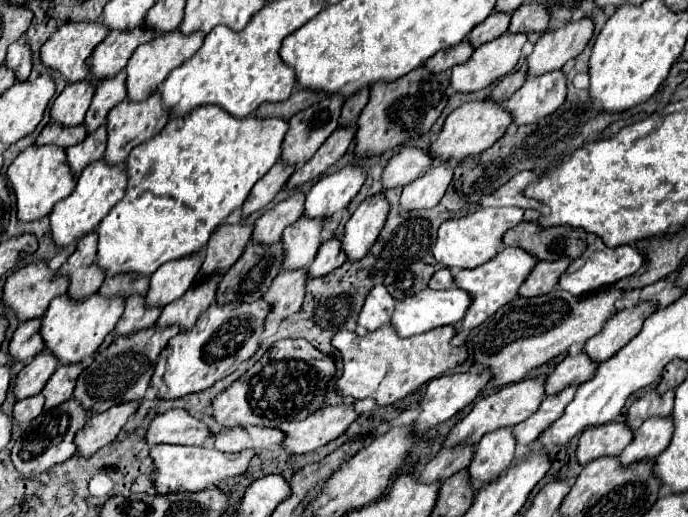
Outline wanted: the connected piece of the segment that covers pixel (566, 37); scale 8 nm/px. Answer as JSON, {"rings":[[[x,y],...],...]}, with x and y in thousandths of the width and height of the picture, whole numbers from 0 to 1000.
{"rings":[[[856,35],[815,50],[813,58],[792,62],[775,101],[766,108],[766,147],[783,147],[815,135],[818,124],[847,101],[862,70],[862,43]]]}

